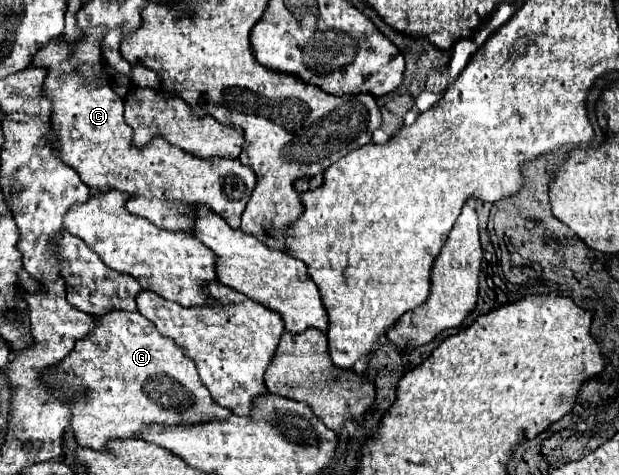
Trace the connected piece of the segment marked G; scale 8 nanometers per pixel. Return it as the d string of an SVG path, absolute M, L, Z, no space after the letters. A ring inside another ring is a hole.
M112 311L96 319L96 329L82 341L76 343L70 357L66 357L54 371L46 371L44 381L54 383L58 389L78 389L86 387L88 397L74 399L72 409L72 429L80 447L90 447L94 451L106 451L106 445L114 439L132 439L138 437L150 425L170 427L170 425L194 425L208 423L214 419L228 419L230 409L212 401L208 389L200 381L194 363L176 347L170 339L158 333L154 323L144 315L130 311Z

